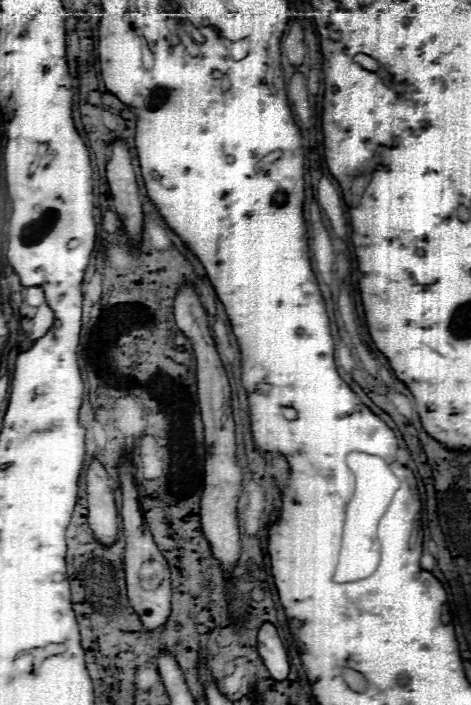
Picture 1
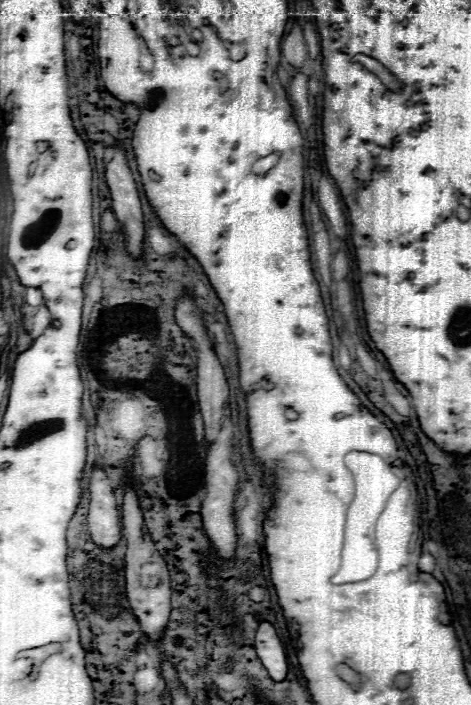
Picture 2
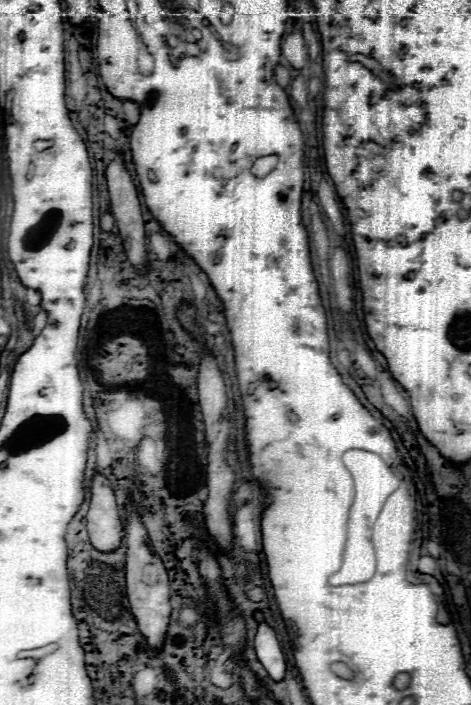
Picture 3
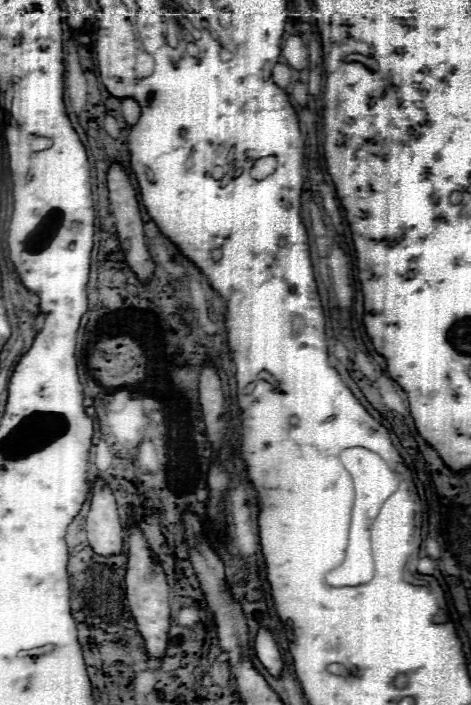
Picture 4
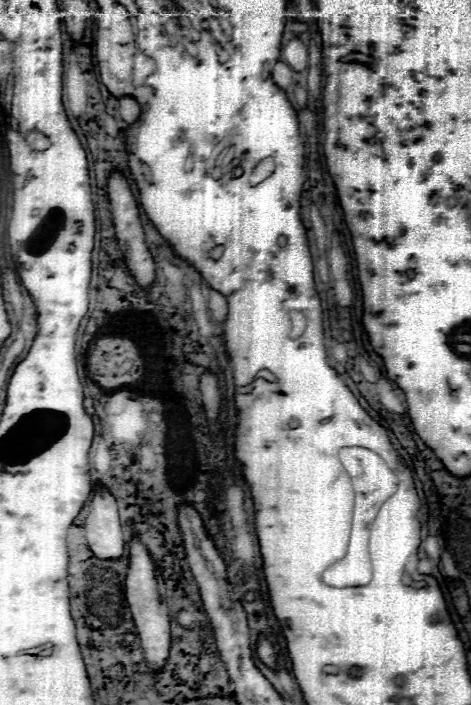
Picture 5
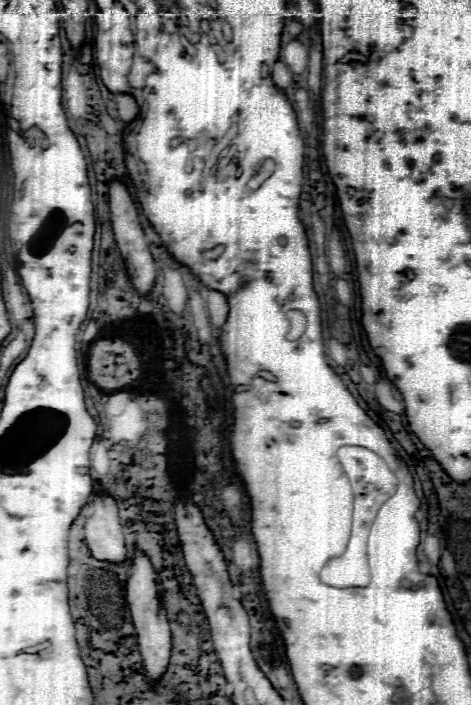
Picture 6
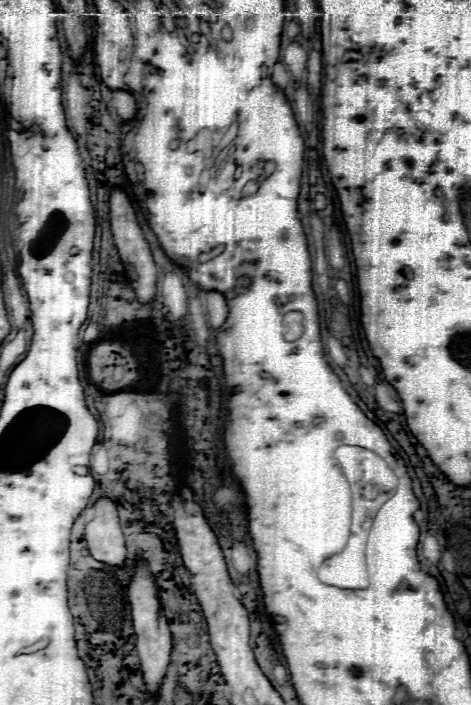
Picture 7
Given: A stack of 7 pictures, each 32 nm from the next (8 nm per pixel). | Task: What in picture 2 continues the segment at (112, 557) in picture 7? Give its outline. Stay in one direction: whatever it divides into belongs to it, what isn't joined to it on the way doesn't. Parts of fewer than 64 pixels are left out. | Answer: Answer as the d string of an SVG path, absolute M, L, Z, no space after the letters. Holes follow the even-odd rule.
M98 466L92 470L88 492L90 492L90 512L88 512L90 538L98 548L110 550L118 546L122 526L114 492L110 488L106 474Z

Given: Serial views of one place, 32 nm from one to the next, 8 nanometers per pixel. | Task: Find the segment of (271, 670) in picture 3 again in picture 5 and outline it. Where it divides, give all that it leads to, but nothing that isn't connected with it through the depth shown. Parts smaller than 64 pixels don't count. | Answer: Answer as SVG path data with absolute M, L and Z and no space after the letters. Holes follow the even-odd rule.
M260 638L260 642L258 642L258 656L266 666L276 668L276 654L274 654L272 644L266 638Z

